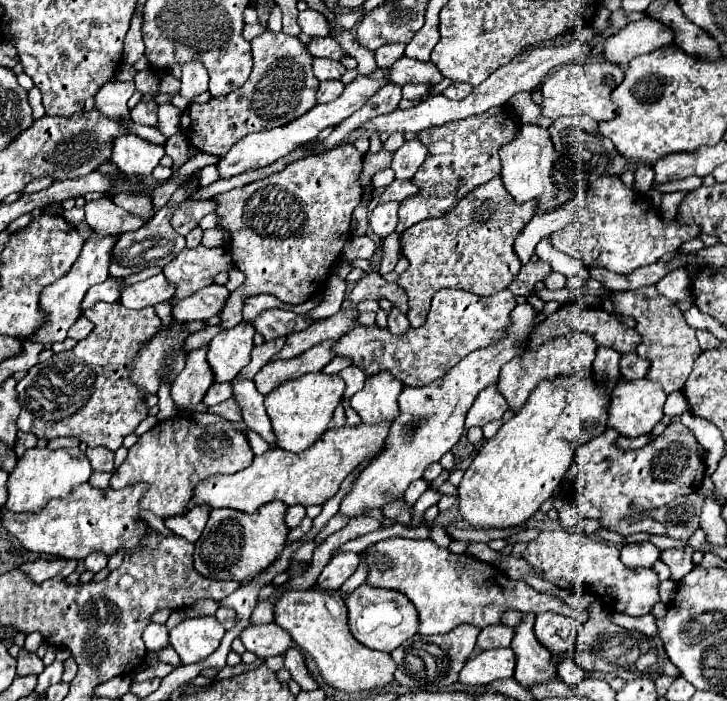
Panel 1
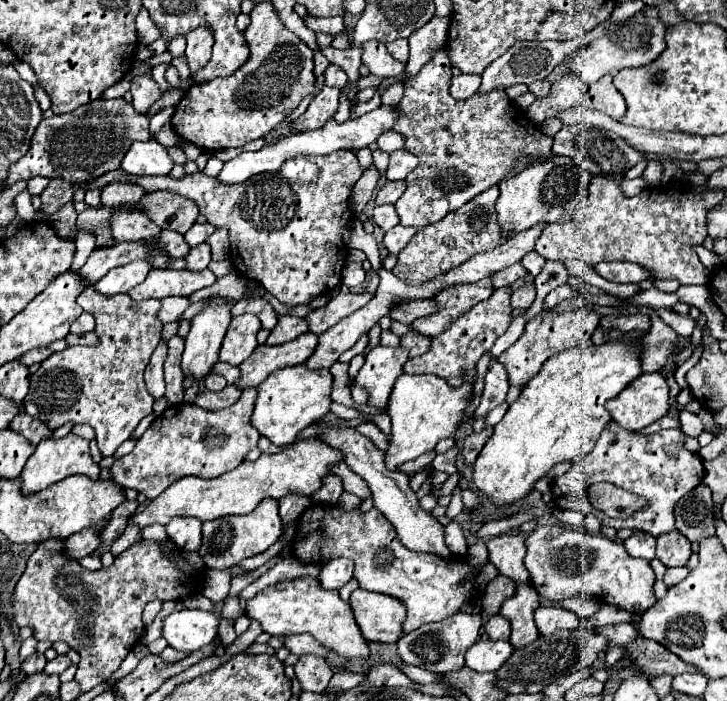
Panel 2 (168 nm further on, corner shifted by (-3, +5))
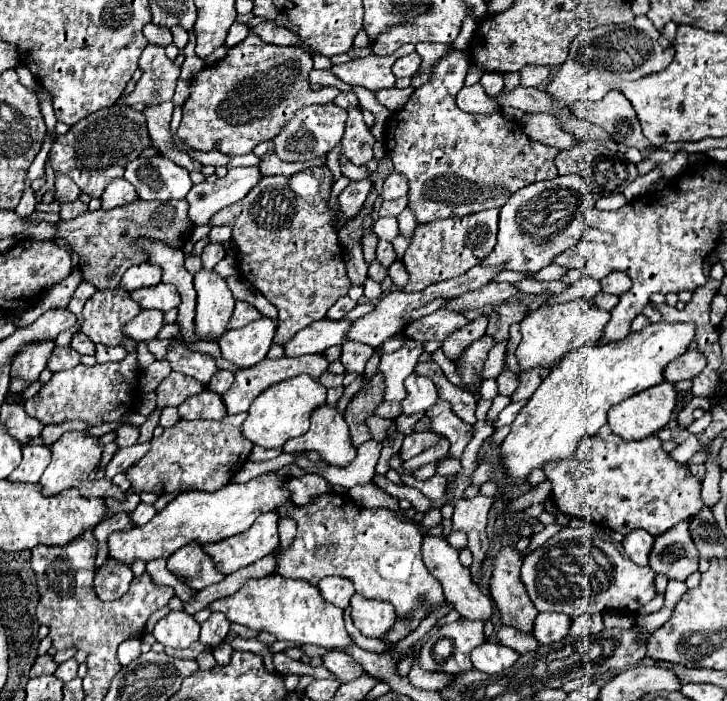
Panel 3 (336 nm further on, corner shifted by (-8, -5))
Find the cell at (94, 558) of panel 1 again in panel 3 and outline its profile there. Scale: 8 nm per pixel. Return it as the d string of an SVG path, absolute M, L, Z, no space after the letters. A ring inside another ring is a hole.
M138 503L138 507L130 513L134 525L144 525L144 523L148 523L154 515L156 515L154 505L146 505L146 503Z

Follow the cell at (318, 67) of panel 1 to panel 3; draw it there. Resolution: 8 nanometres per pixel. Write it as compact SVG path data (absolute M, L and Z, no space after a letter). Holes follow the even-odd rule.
M340 93L340 95L334 99L334 103L336 103L338 107L342 107L342 109L360 107L360 103L358 103L358 97L356 97L354 93Z

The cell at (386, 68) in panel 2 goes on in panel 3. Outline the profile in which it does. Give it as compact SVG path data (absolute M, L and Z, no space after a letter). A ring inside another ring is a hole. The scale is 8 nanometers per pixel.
M408 43L394 53L394 55L386 55L386 57L378 57L378 55L370 55L370 57L362 57L362 59L354 59L348 61L344 65L334 65L332 73L348 83L348 85L360 85L366 87L370 91L380 91L380 89L390 89L396 83L396 77L392 75L390 67L392 63L402 57L415 51L415 44Z

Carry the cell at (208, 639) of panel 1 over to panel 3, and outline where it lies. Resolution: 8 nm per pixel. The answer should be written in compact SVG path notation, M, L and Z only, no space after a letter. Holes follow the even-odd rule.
M170 611L166 617L162 617L156 623L152 631L158 643L166 647L180 647L180 649L186 649L194 641L198 641L198 633L200 633L200 625L194 621L194 617L190 617L184 611Z

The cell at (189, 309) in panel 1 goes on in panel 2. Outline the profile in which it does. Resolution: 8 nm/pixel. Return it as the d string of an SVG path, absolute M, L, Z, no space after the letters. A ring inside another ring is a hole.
M165 297L161 301L161 309L159 309L159 319L163 323L171 323L171 321L181 321L183 311L191 305L189 297Z

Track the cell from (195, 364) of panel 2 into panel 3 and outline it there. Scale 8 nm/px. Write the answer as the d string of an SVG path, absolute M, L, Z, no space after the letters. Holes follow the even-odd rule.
M200 269L194 273L194 289L198 295L198 305L196 305L196 333L210 335L214 341L226 333L226 323L232 317L234 311L234 297L226 285L226 281L214 271L214 269Z

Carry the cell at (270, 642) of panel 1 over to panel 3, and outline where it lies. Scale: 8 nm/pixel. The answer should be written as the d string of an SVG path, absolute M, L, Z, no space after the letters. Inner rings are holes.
M330 651L324 655L324 667L336 675L342 683L354 681L358 677L362 677L366 671L362 669L360 663L356 663L348 653L344 651Z

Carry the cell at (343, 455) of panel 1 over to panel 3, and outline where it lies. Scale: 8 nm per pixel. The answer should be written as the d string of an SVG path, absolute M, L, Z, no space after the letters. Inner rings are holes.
M264 473L248 483L236 485L228 483L220 491L206 493L206 491L184 491L178 497L174 497L162 511L156 513L152 521L146 525L138 525L130 531L116 531L108 537L110 547L110 559L132 565L134 561L152 561L152 559L168 559L176 549L198 543L216 543L220 539L228 539L232 535L244 533L258 515L274 511L276 507L290 501L290 493L282 489L282 485L288 481L288 477L278 477L274 473Z

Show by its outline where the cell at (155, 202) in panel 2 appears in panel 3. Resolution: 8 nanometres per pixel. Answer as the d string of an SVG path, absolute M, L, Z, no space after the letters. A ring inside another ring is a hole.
M186 199L158 203L158 201L136 201L122 207L114 207L110 211L88 211L70 221L58 221L54 237L60 237L74 249L80 257L80 271L86 283L94 285L98 291L118 289L118 283L124 271L132 265L140 265L146 261L146 253L136 249L138 239L154 239L162 241L168 247L180 249L192 231L192 223L186 217L188 203Z

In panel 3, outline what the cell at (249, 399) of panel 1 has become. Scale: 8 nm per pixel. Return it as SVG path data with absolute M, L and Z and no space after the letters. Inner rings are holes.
M182 343L170 345L164 361L170 363L172 371L178 371L178 373L184 373L188 377L194 377L194 379L198 379L204 385L218 371L218 367L216 367L216 363L214 363L214 359L210 355L192 351L186 345L182 345Z

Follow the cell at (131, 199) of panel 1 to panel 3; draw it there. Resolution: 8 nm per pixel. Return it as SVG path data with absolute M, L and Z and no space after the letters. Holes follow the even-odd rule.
M114 179L114 183L110 183L106 187L106 191L102 193L100 199L102 199L102 209L114 209L124 203L132 203L138 197L136 197L134 187L126 179Z

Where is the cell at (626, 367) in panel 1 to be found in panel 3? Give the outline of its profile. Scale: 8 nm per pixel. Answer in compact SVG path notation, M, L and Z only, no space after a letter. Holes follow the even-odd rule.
M688 349L682 357L674 359L664 369L664 379L670 383L682 381L682 379L694 379L704 367L706 367L706 357L696 349Z

